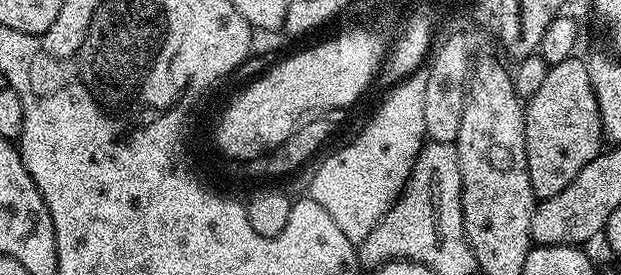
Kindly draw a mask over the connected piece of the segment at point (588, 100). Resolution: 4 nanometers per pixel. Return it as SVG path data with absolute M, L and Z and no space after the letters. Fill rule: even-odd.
M574 54L569 60L563 60L549 67L538 92L529 97L524 104L524 133L530 186L538 198L553 196L558 194L558 190L566 190L566 186L570 186L570 182L578 178L578 170L582 170L582 166L586 166L594 157L600 155L602 133L598 104L594 98L588 65L583 59L579 60L579 55Z

